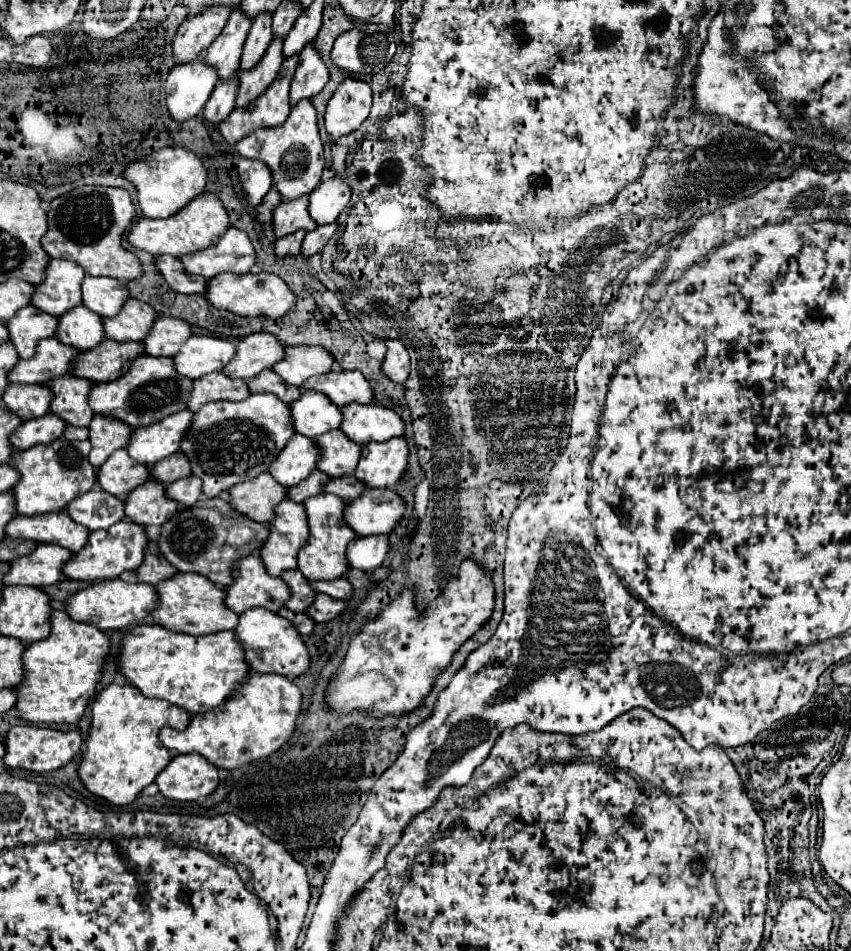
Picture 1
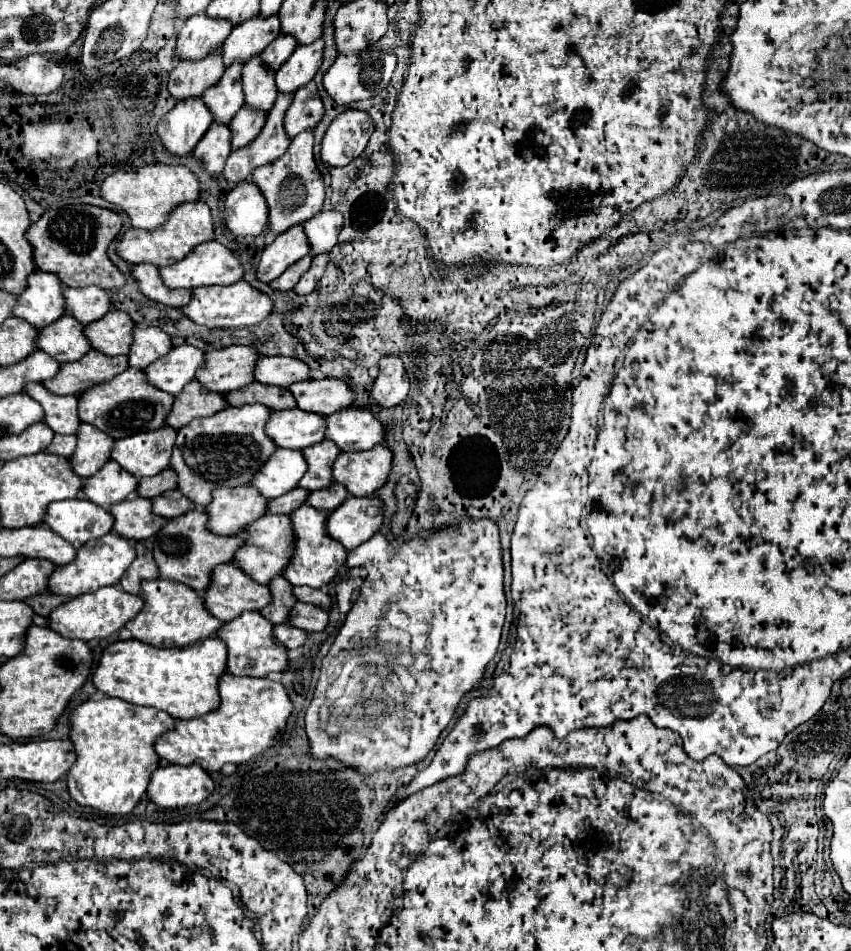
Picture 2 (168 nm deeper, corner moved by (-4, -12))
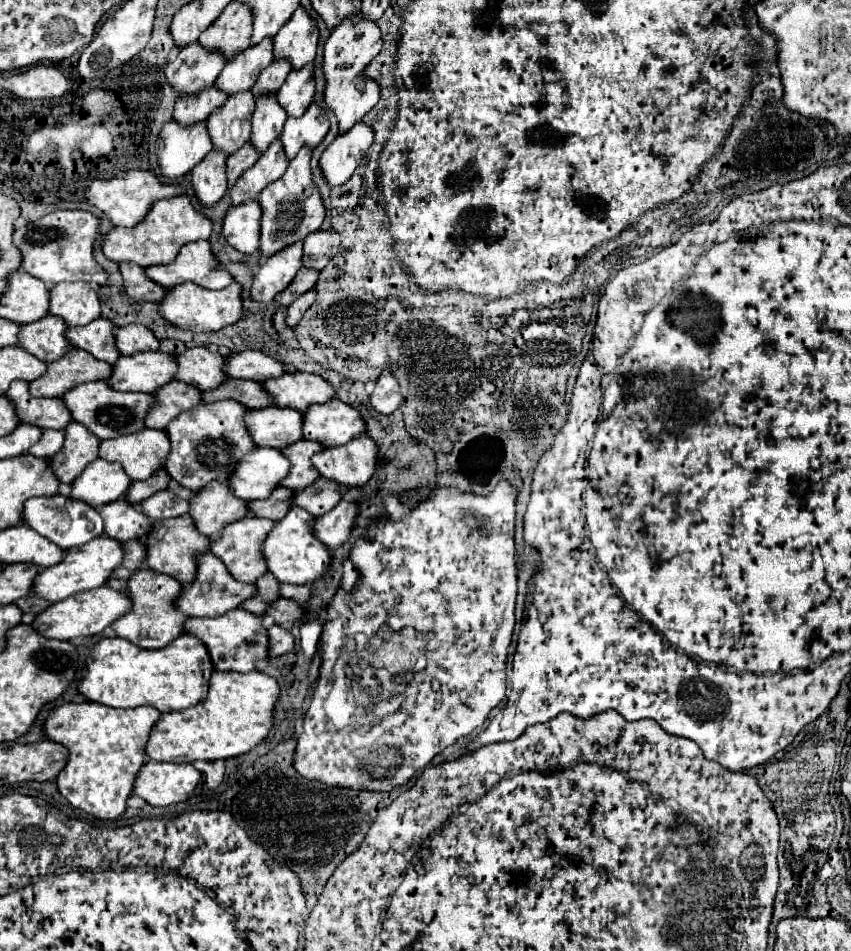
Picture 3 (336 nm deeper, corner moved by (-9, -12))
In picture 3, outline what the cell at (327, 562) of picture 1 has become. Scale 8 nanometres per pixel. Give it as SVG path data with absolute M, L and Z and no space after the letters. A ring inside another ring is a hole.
M292 506L292 510L268 532L262 544L262 556L266 560L268 572L272 572L278 582L308 586L312 586L312 582L326 572L330 562L326 546L312 534L312 516L298 506Z

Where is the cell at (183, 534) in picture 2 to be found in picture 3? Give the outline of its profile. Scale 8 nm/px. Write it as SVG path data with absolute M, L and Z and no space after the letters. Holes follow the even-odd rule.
M188 514L160 520L152 524L152 530L146 538L146 566L160 574L176 578L180 584L190 584L196 576L196 556L204 550L208 550L208 538L196 530Z

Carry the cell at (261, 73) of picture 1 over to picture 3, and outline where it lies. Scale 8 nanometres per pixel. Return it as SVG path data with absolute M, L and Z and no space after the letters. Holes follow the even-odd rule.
M248 142L244 148L240 148L238 152L234 152L228 162L226 162L226 178L228 178L228 190L236 184L236 180L244 174L244 170L252 168L256 164L256 158L260 154L252 148L252 144Z

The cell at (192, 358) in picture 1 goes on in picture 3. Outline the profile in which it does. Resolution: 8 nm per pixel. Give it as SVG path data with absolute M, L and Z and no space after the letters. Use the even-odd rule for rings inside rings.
M140 352L120 356L112 364L108 384L114 390L126 392L154 392L176 376L176 360L162 352Z

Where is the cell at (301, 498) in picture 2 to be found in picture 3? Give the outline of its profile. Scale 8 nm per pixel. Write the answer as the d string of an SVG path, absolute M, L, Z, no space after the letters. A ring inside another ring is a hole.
M278 486L276 490L272 490L272 494L264 500L252 500L248 502L248 508L254 516L260 518L270 518L270 520L282 520L286 516L286 512L292 508L292 490Z

